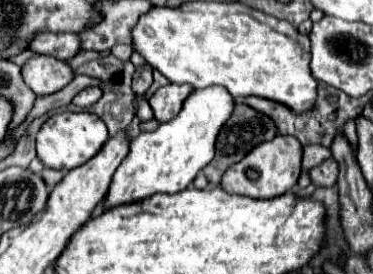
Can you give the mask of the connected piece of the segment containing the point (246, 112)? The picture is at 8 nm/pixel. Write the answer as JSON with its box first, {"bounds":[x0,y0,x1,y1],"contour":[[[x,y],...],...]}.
{"bounds":[204,101,278,185],"contour":[[[236,101],[234,111],[230,115],[230,119],[224,123],[224,127],[218,133],[216,139],[216,155],[214,159],[204,167],[204,175],[210,179],[212,185],[220,185],[220,179],[226,171],[226,167],[230,167],[232,163],[238,163],[250,149],[254,149],[258,143],[270,141],[278,135],[278,131],[274,131],[274,123],[270,123],[270,119],[266,119],[266,115],[258,115],[258,111],[246,107],[244,103]]]}

